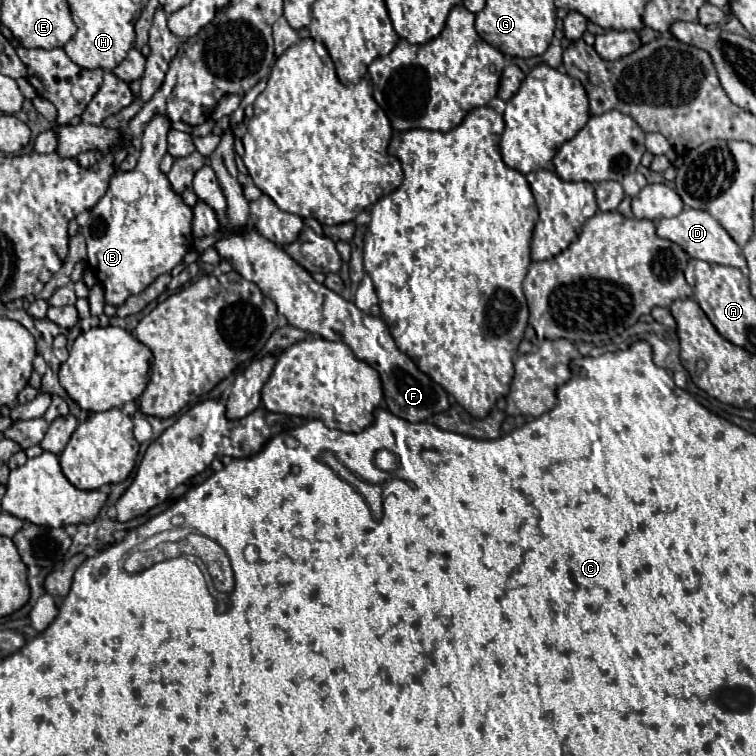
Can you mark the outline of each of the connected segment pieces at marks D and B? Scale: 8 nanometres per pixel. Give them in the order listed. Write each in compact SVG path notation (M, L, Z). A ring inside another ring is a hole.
M684 208L678 216L664 218L656 224L656 234L660 238L666 238L666 240L672 240L674 244L678 244L690 258L698 258L698 260L704 260L710 264L736 266L736 268L746 272L746 260L744 260L740 246L730 238L730 234L720 226L720 222L704 210Z
M156 114L142 134L138 170L148 178L146 194L140 200L126 204L114 198L108 190L90 210L90 218L82 228L88 244L88 264L98 284L104 288L106 304L116 308L124 304L128 296L140 294L144 288L148 288L148 284L152 284L152 280L156 280L160 274L166 274L178 266L194 244L190 228L192 208L182 202L182 198L172 190L168 178L158 168L166 154L168 130L170 118Z

